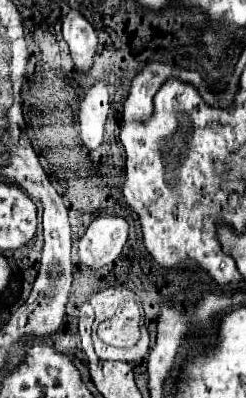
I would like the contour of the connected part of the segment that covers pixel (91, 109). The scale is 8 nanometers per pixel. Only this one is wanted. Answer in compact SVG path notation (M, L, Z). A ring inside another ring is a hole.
M95 81L79 107L79 129L87 149L97 149L103 143L105 121L109 115L109 91L103 81Z

